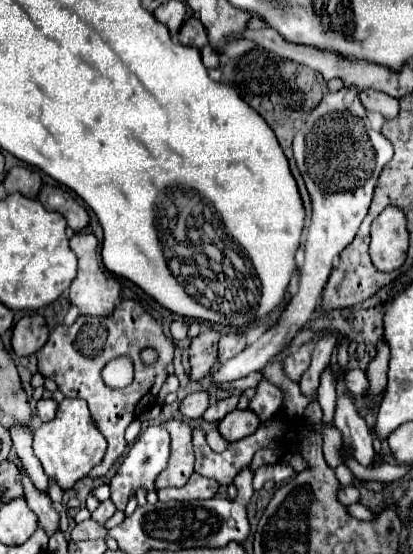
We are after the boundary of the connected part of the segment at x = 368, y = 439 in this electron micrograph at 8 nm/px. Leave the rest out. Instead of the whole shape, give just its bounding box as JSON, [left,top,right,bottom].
[334,395,376,467]

